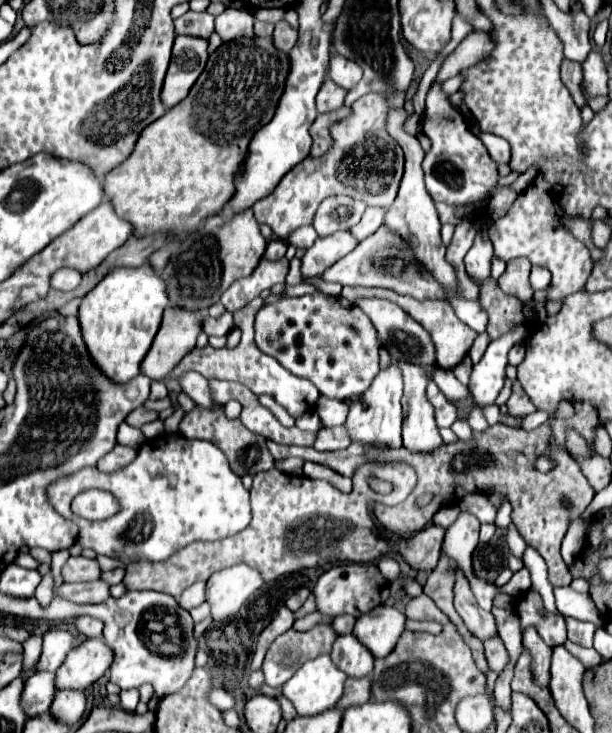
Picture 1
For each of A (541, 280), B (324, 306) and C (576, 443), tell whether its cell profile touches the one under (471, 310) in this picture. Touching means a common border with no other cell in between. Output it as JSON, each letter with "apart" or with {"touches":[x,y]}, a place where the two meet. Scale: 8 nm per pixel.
{"A":"apart","B":"apart","C":"apart"}

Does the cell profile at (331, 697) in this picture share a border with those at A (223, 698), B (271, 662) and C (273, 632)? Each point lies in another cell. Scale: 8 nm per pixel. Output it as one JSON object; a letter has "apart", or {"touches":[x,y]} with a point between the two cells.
{"A":"apart","B":{"touches":[303,664]},"C":"apart"}

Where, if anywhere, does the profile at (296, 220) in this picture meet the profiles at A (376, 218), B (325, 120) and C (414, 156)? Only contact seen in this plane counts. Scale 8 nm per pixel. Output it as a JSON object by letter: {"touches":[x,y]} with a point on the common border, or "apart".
{"A":{"touches":[377,206]},"B":{"touches":[331,135]},"C":{"touches":[402,152]}}

